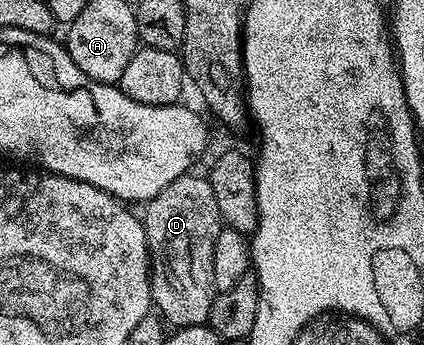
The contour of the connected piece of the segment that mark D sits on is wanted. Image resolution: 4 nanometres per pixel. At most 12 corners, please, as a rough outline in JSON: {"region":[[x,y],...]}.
{"region":[[208,177],[144,210],[149,288],[173,328],[206,325],[223,229]]}

